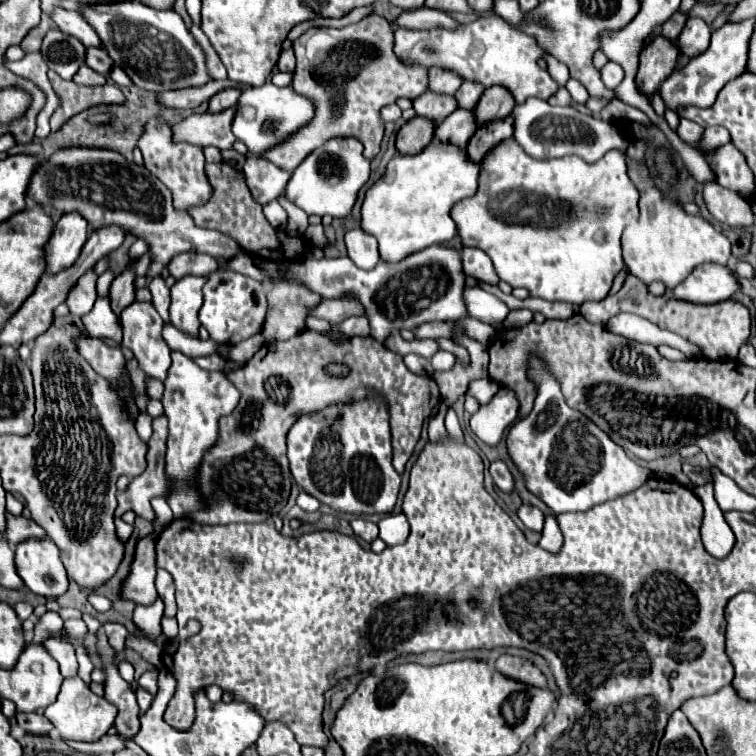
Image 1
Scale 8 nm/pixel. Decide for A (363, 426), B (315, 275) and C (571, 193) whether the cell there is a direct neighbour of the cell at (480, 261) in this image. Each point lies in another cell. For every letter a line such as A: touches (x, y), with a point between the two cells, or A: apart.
A: apart
B: touches (462, 264)
C: touches (487, 257)

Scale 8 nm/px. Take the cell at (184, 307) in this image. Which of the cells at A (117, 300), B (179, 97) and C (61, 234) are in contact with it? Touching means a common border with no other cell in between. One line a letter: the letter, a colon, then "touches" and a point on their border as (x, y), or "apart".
A: apart
B: apart
C: apart

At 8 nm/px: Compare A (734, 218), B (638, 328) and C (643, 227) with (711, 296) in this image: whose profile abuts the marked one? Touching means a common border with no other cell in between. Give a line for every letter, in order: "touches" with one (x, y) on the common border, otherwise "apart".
A: apart
B: apart
C: touches (692, 271)

